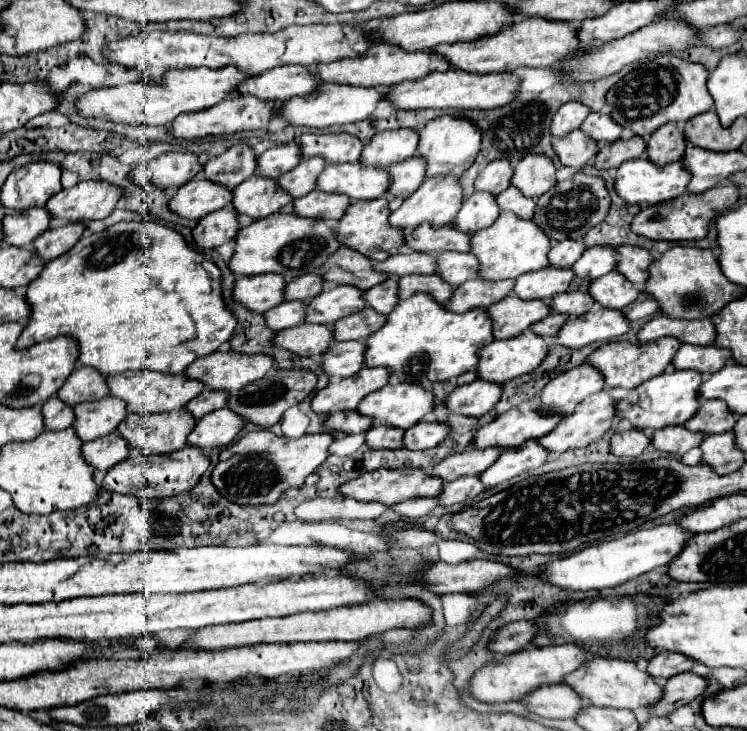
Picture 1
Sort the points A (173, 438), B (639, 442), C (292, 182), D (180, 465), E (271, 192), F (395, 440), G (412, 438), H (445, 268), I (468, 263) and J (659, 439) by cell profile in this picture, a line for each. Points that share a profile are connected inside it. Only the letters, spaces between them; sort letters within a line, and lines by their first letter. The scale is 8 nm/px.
A
B
C
D
E
F
G
H I
J

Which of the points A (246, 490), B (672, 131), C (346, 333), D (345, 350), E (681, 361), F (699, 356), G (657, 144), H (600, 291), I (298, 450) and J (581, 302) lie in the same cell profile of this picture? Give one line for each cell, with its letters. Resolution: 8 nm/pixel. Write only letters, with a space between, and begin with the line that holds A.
A I
B G
C
D
E F
H
J

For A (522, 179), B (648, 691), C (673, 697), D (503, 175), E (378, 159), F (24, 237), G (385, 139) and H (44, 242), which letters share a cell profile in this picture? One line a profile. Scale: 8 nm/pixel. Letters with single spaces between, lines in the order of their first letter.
A
B
C
D
E G
F
H

